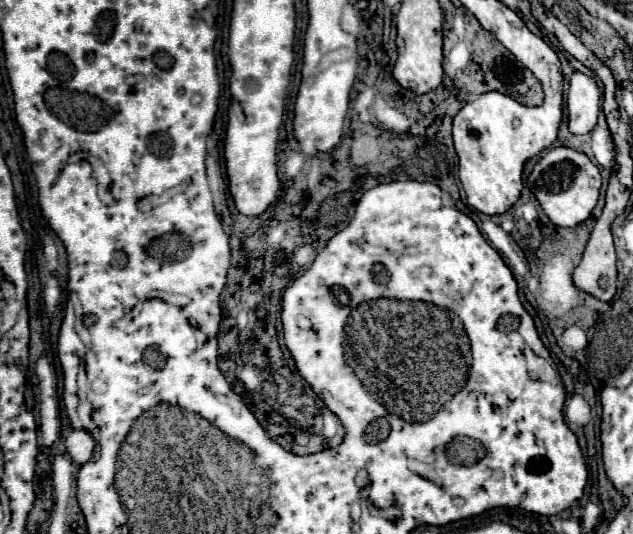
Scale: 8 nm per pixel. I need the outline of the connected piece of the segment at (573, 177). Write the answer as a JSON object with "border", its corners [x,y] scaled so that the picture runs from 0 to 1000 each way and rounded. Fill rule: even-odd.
{"border":[[[896,273],[867,277],[842,311],[833,330],[833,352],[842,360],[848,378],[855,382],[858,397],[867,412],[880,423],[912,423],[934,404],[937,386],[946,371],[949,352],[949,322],[946,315],[927,296],[927,288],[912,285]]]}

